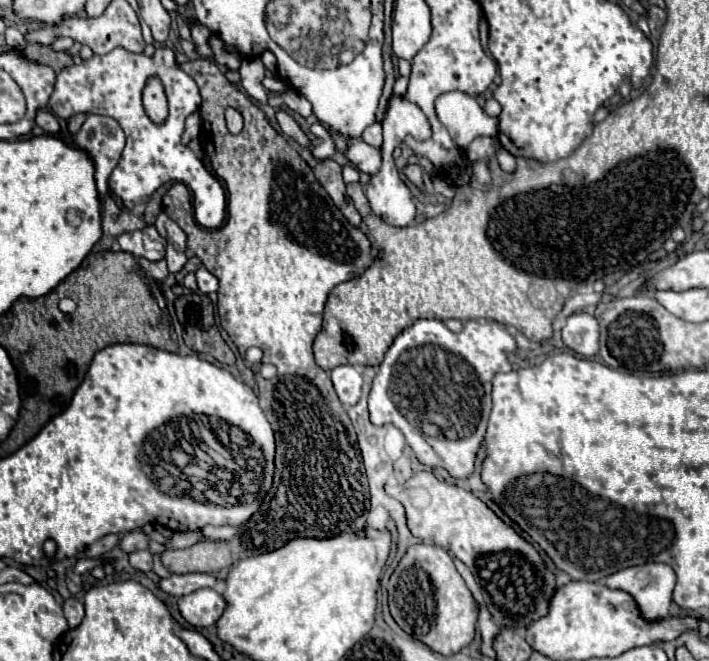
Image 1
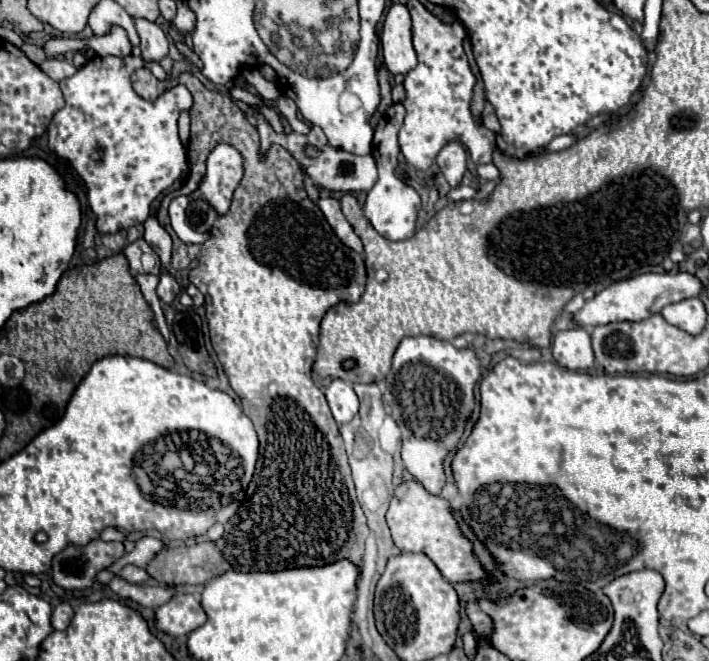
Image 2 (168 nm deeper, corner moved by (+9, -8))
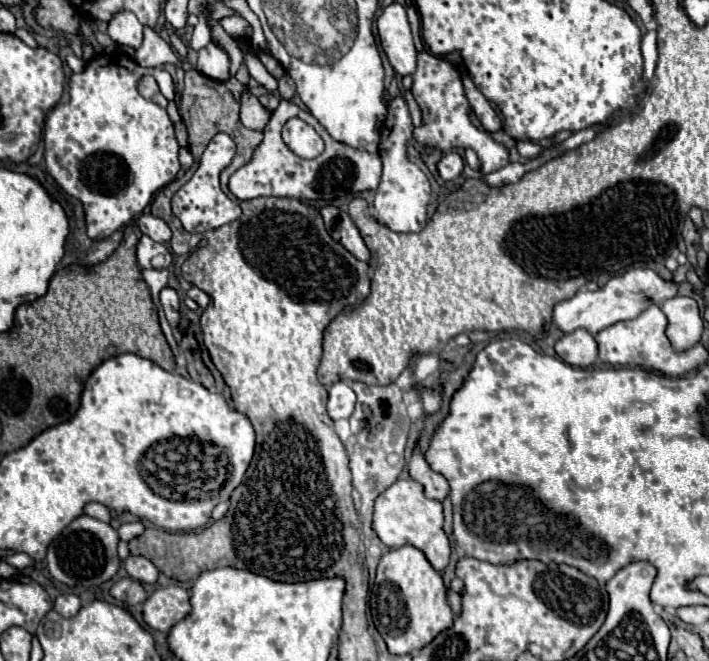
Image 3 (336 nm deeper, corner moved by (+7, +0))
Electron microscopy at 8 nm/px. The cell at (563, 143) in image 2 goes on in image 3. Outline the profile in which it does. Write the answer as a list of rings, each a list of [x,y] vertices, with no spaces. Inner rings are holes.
[[[520,141],[518,145],[516,145],[516,149],[518,149],[518,153],[524,157],[524,159],[532,159],[532,157],[536,157],[542,149],[540,149],[540,145],[538,143],[532,143],[532,141]]]

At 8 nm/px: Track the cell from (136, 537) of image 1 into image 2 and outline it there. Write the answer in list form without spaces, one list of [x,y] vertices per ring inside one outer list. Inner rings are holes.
[[[90,541],[84,549],[68,545],[60,551],[54,561],[54,583],[64,589],[86,589],[94,583],[98,571],[112,565],[116,559],[124,557],[124,545],[118,541]]]

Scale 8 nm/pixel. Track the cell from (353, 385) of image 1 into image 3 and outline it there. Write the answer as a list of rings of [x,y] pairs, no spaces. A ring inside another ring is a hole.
[[[338,381],[328,389],[328,413],[334,421],[348,419],[356,405],[356,395],[346,381]]]

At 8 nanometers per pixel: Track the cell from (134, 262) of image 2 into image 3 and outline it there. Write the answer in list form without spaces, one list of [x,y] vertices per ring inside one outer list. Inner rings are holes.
[[[142,235],[140,243],[138,243],[138,263],[140,263],[140,267],[142,267],[142,269],[152,269],[152,263],[150,263],[150,261],[152,261],[152,257],[156,257],[156,255],[166,255],[166,265],[164,265],[164,267],[170,265],[172,255],[170,255],[168,247],[162,245],[162,243],[152,241],[152,239],[146,237],[146,235]]]

